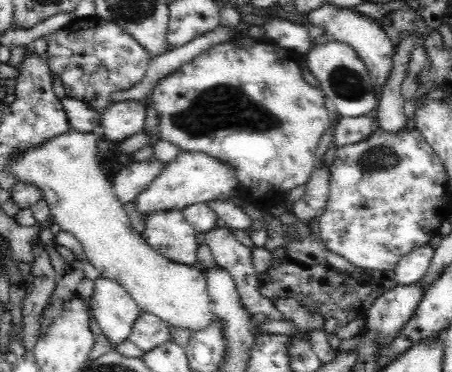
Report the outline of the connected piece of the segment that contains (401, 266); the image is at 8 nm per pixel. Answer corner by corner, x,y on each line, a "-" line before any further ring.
429,244
413,248
393,268
396,282
403,286
418,283
428,270
433,254
434,249

